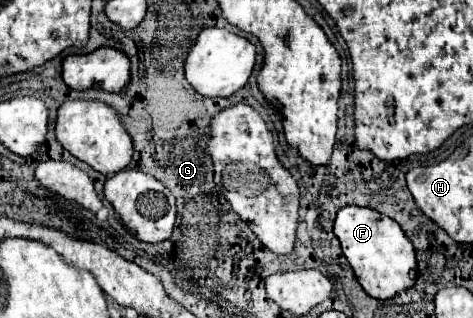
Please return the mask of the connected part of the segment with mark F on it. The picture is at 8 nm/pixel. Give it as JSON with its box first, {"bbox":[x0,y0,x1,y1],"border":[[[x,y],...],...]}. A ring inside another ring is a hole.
{"bbox":[334,205,416,299],"border":[[[348,205],[338,211],[334,221],[334,233],[342,245],[342,253],[356,273],[362,289],[374,299],[392,299],[398,291],[410,289],[414,279],[410,271],[416,271],[416,251],[406,233],[390,217],[370,209]]]}

